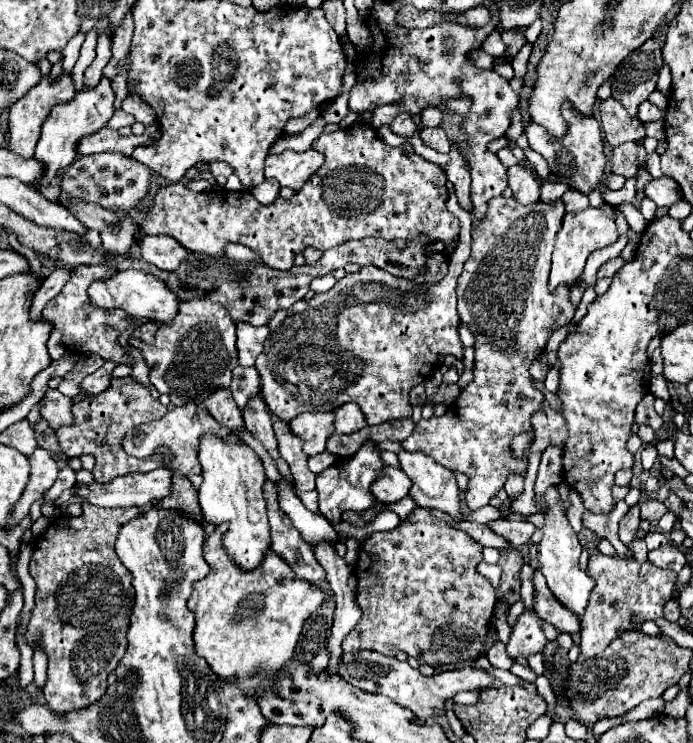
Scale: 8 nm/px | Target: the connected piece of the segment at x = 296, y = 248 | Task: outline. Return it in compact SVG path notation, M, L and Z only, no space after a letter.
M358 122L352 128L342 128L332 134L322 134L314 140L314 150L324 154L324 164L320 170L298 190L290 200L276 198L272 204L260 204L252 192L226 192L224 188L216 188L210 192L194 192L186 184L176 182L158 190L154 198L154 206L144 218L146 234L166 234L178 240L184 248L202 254L202 256L224 256L224 248L232 242L240 242L250 246L260 254L264 264L276 270L288 270L294 266L294 258L306 248L314 246L322 252L334 248L346 240L358 240L366 236L386 238L396 242L398 248L404 248L408 238L426 236L430 242L446 242L446 252L450 252L450 244L456 240L460 222L454 214L448 212L448 188L446 188L446 172L422 156L418 156L412 144L402 144L398 148L388 146L380 140L378 132L366 124Z

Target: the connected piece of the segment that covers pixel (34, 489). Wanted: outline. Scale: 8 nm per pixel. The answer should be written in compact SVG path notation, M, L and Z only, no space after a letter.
M38 448L34 452L34 456L30 456L30 464L32 464L30 482L28 482L20 502L12 510L12 520L10 520L8 528L14 528L24 516L28 516L28 510L30 510L32 502L42 498L42 494L56 482L56 476L60 472L60 468L58 468L56 460L52 458L52 454L44 448Z

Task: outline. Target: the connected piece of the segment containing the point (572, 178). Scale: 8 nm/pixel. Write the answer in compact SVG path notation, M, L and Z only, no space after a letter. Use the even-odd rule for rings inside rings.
M564 102L562 110L564 110L564 118L568 122L568 134L564 138L550 136L546 128L542 128L534 122L526 124L524 134L530 142L530 148L546 158L546 162L548 162L552 174L556 174L558 182L566 182L566 184L570 184L572 190L578 190L588 196L594 188L604 188L604 180L606 180L606 154L604 154L604 140L602 140L600 124L596 118L586 118L580 112L576 112L568 102Z

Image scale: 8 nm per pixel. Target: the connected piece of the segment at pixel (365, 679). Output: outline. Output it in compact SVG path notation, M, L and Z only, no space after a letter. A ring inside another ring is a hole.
M360 652L360 654L346 654L342 668L338 672L348 682L362 682L364 692L384 694L396 700L400 706L412 710L418 718L436 718L446 714L446 700L454 698L454 694L462 690L482 690L492 684L492 676L476 666L468 666L462 670L452 672L436 672L432 676L422 676L418 668L412 668L408 662L400 662L396 658L382 656L378 652Z

